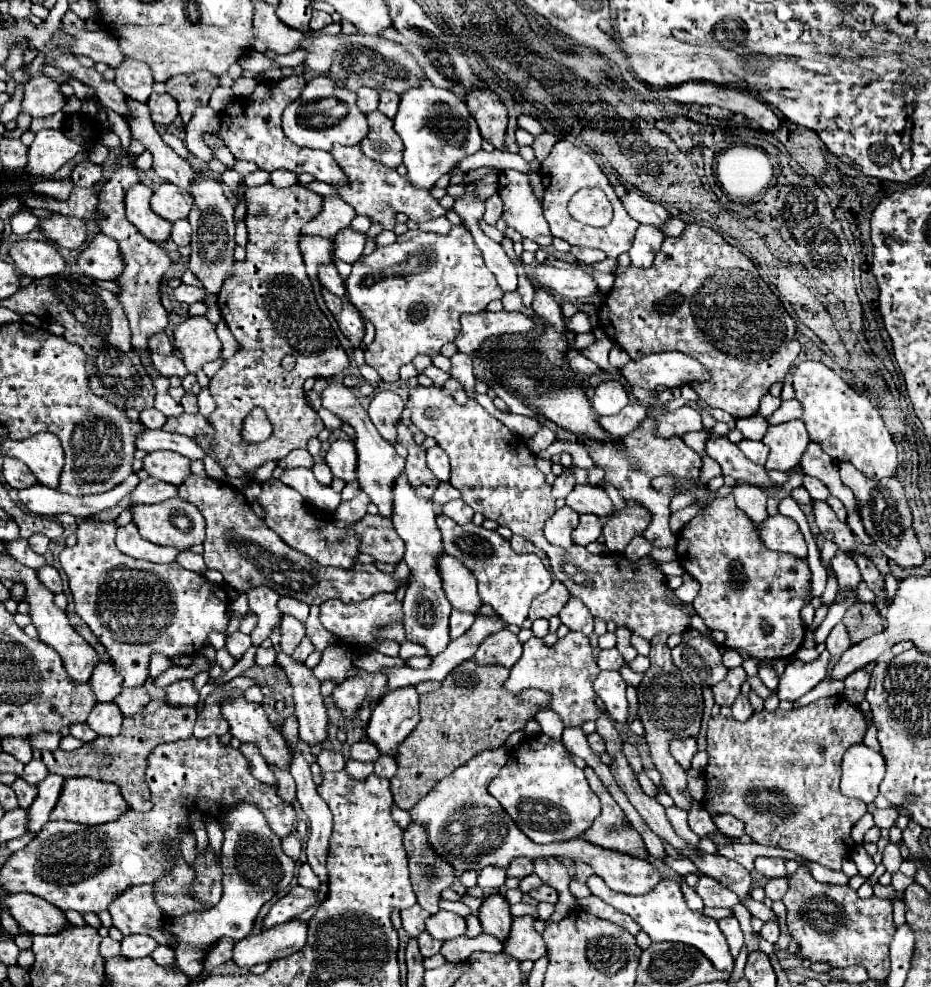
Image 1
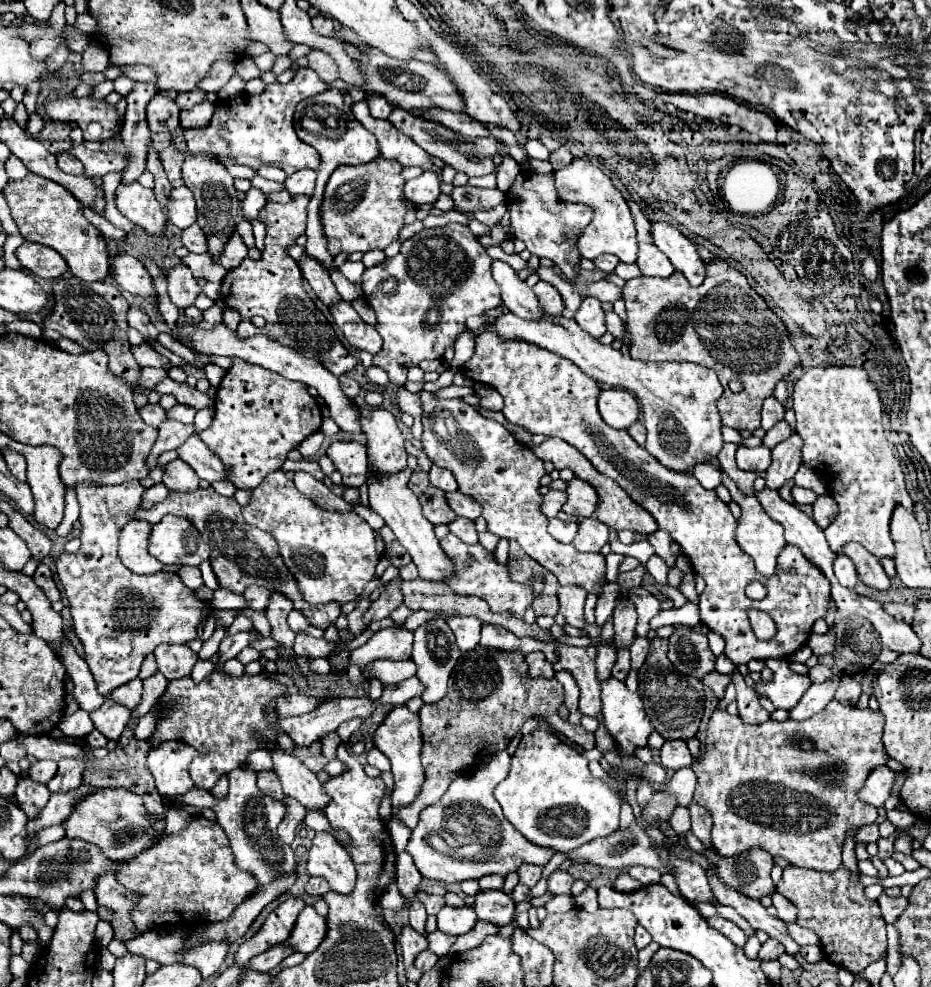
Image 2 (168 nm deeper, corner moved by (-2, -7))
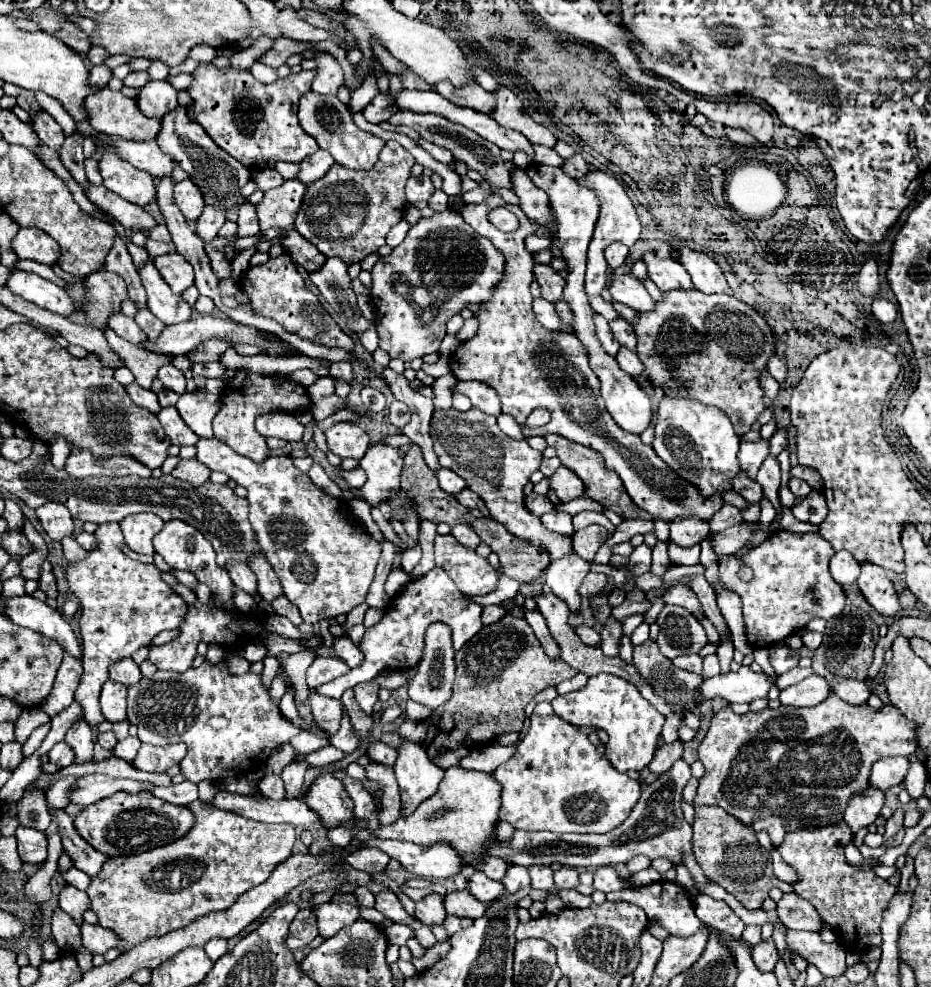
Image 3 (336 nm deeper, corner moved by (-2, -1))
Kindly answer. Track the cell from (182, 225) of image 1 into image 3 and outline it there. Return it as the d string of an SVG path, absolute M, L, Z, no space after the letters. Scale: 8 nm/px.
M205 206L201 218L197 220L197 236L209 242L217 236L223 224L225 224L225 210L219 206Z

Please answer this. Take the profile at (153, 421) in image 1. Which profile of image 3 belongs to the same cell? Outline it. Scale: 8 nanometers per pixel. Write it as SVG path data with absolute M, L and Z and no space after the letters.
M131 382L129 386L125 386L125 390L127 390L129 398L131 398L137 406L143 406L143 408L151 410L153 414L157 414L157 412L161 410L159 400L157 400L157 394L151 392L151 390L143 390L137 382Z

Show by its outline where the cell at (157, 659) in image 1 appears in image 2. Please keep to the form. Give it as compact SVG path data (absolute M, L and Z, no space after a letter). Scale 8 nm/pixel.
M147 654L145 660L143 660L143 666L141 666L141 672L139 672L139 678L149 678L157 672L157 664L155 664L155 656L153 654Z

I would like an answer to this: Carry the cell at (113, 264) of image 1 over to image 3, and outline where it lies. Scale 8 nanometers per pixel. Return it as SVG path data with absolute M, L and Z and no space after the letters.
M147 262L139 270L139 274L147 290L147 306L161 322L177 324L191 318L193 306L189 306L179 294L171 292L171 288L163 282L163 278L159 276L151 262Z

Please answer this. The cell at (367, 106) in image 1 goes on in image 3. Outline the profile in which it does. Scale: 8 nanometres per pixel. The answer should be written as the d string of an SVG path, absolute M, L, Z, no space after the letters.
M379 92L363 110L363 116L367 118L367 122L373 124L381 124L387 122L395 112L399 110L399 106L395 106L395 102L391 102L391 98L385 92Z

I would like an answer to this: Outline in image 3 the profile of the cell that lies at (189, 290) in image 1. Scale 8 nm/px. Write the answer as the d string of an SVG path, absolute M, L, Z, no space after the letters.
M179 252L155 256L151 260L153 260L153 266L159 270L161 278L169 284L169 288L175 294L181 294L183 290L187 290L189 286L193 286L195 274L191 270L191 264Z

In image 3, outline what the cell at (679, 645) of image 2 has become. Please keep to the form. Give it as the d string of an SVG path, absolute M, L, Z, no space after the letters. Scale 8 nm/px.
M665 606L657 616L657 624L659 636L655 642L665 658L697 654L707 644L703 626L681 606Z

